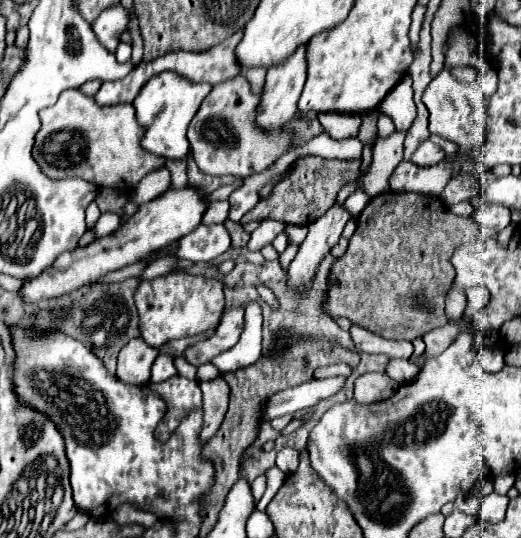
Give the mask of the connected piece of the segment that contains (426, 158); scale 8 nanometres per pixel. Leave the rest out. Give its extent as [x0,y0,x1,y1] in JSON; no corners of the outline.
[410,140,444,168]

